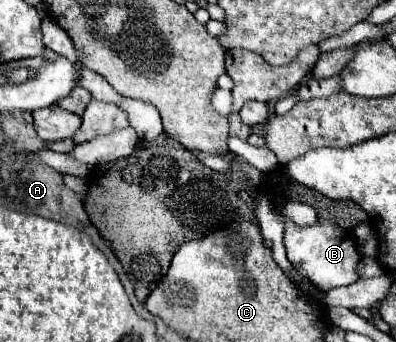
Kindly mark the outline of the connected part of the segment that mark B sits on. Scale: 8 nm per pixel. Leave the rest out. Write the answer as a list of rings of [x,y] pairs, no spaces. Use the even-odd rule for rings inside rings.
[[[286,220],[284,246],[288,252],[288,260],[296,264],[298,272],[306,276],[322,292],[328,292],[338,286],[348,286],[358,280],[356,264],[360,262],[362,256],[356,250],[356,236],[352,230],[342,230],[326,220],[320,220],[308,228],[300,228],[294,222]]]

